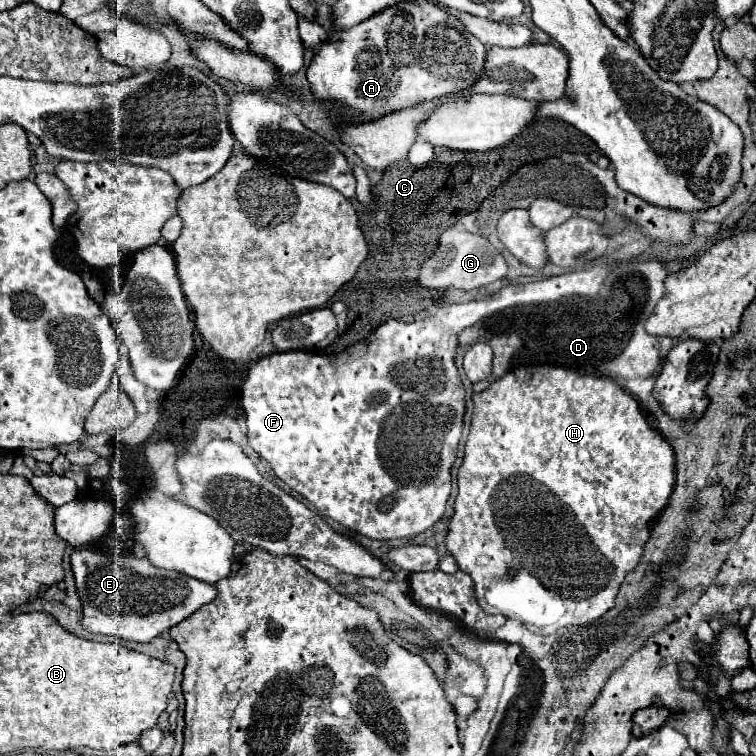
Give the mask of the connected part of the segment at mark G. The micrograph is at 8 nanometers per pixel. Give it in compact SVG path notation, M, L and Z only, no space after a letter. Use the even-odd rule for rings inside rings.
M448 227L440 235L440 243L436 253L426 259L420 267L416 283L424 289L446 291L446 289L460 289L460 291L474 291L484 285L490 285L498 279L506 277L506 263L500 251L486 239L468 231L458 231L456 227Z

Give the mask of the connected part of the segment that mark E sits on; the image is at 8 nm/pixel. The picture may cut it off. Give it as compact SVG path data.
M88 545L76 547L72 553L70 563L76 591L82 601L80 621L90 633L148 643L216 597L214 585L204 585L202 581L192 581L180 573L156 569L148 565L146 559L136 559L130 551L123 551L120 556L108 557Z

